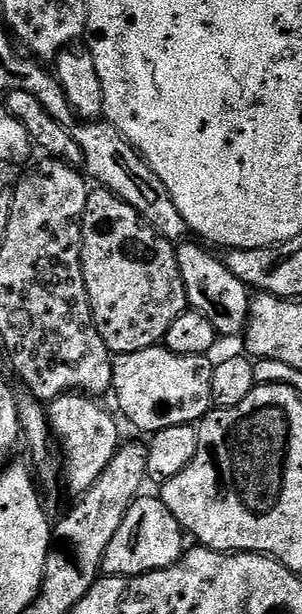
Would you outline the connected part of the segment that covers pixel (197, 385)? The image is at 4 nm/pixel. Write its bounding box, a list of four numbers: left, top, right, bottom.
[112,346,212,434]

